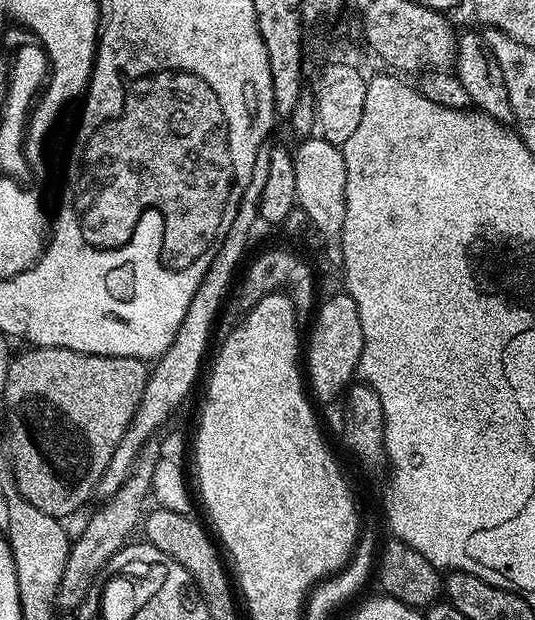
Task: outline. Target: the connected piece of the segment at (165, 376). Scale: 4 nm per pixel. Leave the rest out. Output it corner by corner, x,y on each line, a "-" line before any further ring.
260,153
253,161
253,173
249,177
249,185
245,185
245,193
237,205
237,217
233,217
229,225
229,233
225,233
225,241
221,241
217,257
213,257
205,277
201,277
201,285
197,285
197,293
193,293
193,301
189,301
189,309
185,309
185,321
181,321
167,352
154,360
150,368
145,393
141,393
141,401
137,405
137,413
133,413
133,421
129,421
129,429
125,429
125,437
117,441
117,449
113,449
113,457
109,457
109,465
105,465
105,473
101,473
101,481
95,487
96,500
102,501
113,497
113,493
121,489
125,477
129,477
133,469
133,461
139,450
151,439
156,438
155,430
186,401
187,394
194,389
195,382
199,379
199,370
203,367
203,354
207,351
211,330
215,327
215,318
223,307
223,298
231,287
231,278
234,277
235,270
237,275
244,262
243,254
247,251
247,245
252,242
251,226
259,218
261,189
265,189
265,181
268,178
269,161
266,154

